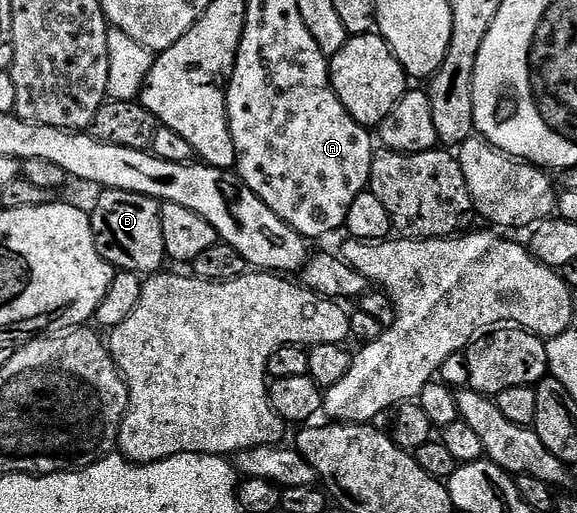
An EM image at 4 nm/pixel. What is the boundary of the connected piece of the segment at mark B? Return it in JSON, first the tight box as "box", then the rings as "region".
{"box":[90,190,167,276],"region":[[[104,190],[97,208],[90,214],[93,240],[97,244],[97,252],[101,252],[103,259],[110,266],[115,267],[116,271],[128,270],[140,276],[151,276],[162,271],[167,253],[161,232],[160,209],[160,203],[149,196],[141,196],[133,192],[121,192],[120,190]]]}

